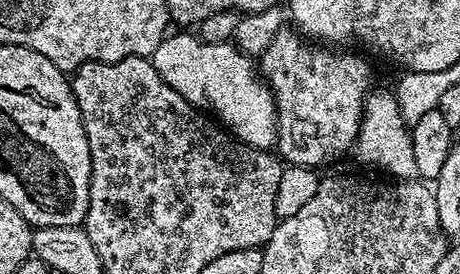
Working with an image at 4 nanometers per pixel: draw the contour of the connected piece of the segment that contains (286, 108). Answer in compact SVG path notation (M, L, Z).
M283 26L280 34L272 38L268 50L260 57L260 75L274 93L274 103L278 110L278 139L276 152L287 165L299 164L305 168L321 169L321 164L349 153L358 141L358 131L362 125L362 110L366 98L371 95L370 83L374 72L362 56L353 56L346 50L335 50L321 43L311 43L301 32L290 26Z

